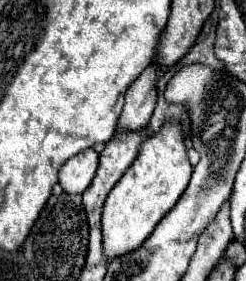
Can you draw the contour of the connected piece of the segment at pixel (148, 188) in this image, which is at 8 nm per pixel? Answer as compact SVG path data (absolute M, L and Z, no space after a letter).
M165 123L159 133L145 139L139 157L133 161L133 167L125 171L103 205L101 233L103 255L107 263L121 255L137 251L141 243L147 241L157 223L175 207L175 203L187 189L191 169L193 167L187 161L187 149L183 145L183 133L177 123Z

